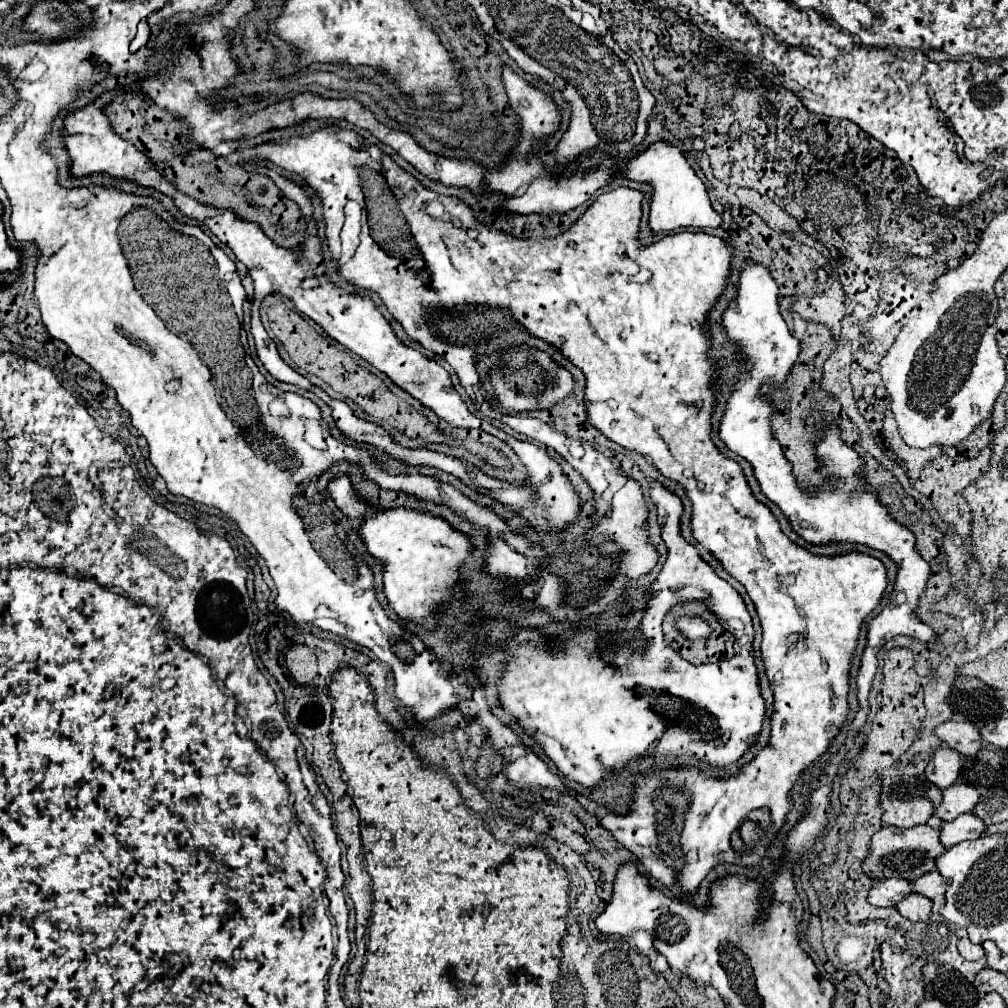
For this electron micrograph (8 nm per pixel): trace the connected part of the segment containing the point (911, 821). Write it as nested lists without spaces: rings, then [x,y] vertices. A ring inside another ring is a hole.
[[[883,777],[879,805],[883,809],[881,821],[895,827],[915,827],[927,823],[933,809],[941,803],[941,789],[919,777]]]

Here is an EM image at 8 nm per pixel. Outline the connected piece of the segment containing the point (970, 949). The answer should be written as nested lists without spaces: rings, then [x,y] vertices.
[[[957,929],[955,931],[955,935],[957,935],[957,947],[959,947],[959,953],[965,957],[965,959],[969,959],[969,961],[977,961],[977,959],[983,959],[985,955],[985,951],[983,951],[983,947],[981,945],[975,945],[975,943],[971,943],[969,941],[969,937],[967,937],[967,933],[965,933],[965,929]]]

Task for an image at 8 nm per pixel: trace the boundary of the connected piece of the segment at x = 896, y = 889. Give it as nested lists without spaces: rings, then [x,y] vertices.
[[[885,879],[873,883],[867,901],[875,907],[895,907],[907,895],[911,895],[911,885],[907,881]]]

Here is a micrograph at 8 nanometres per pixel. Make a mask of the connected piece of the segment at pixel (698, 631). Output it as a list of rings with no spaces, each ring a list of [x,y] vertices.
[[[683,617],[677,621],[677,627],[679,631],[685,635],[685,637],[691,637],[691,639],[701,639],[701,637],[707,637],[709,635],[709,625],[699,619],[699,617]]]

